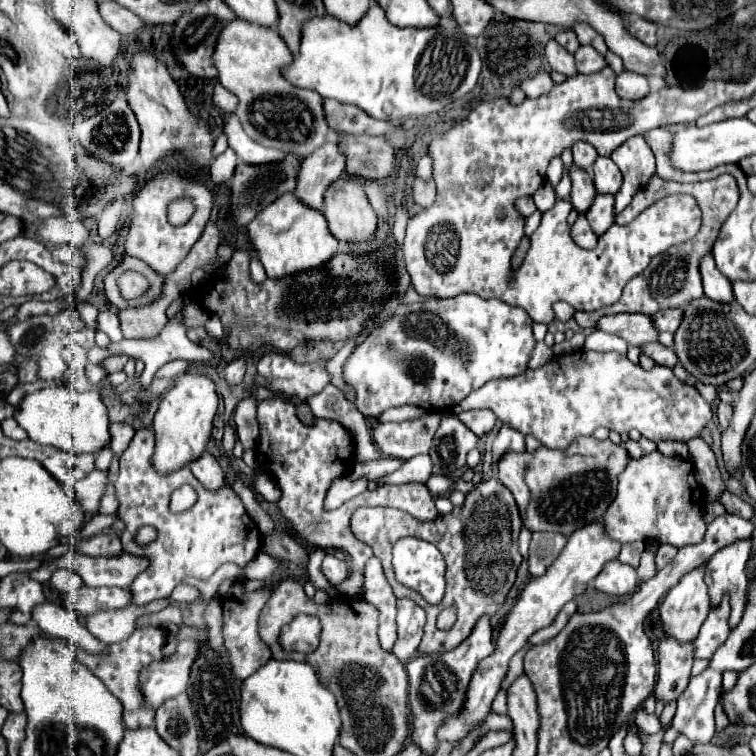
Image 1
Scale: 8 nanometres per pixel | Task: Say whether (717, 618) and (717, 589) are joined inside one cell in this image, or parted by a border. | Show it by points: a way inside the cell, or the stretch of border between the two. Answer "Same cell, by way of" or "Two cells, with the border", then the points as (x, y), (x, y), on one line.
Two cells, with the border (711, 608), (718, 607), (722, 597), (729, 592), (731, 605), (731, 619), (729, 622), (733, 628)

